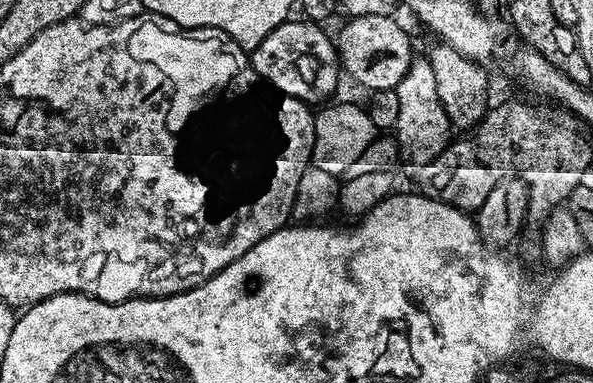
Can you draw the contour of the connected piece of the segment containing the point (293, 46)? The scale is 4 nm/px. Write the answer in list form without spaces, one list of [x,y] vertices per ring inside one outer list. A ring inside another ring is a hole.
[[[294,17],[272,29],[272,33],[260,41],[258,48],[249,52],[250,64],[259,80],[279,95],[296,97],[307,105],[325,104],[330,99],[329,95],[338,87],[340,60],[335,40],[326,36],[324,28],[317,22]]]

